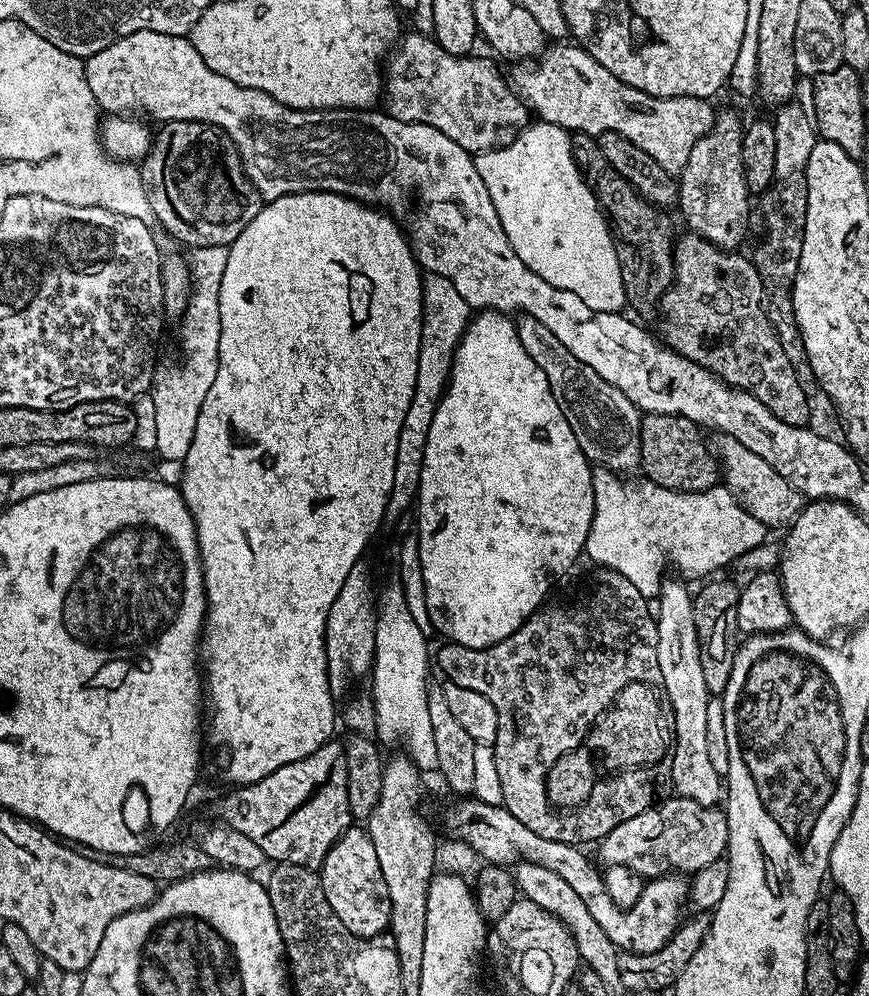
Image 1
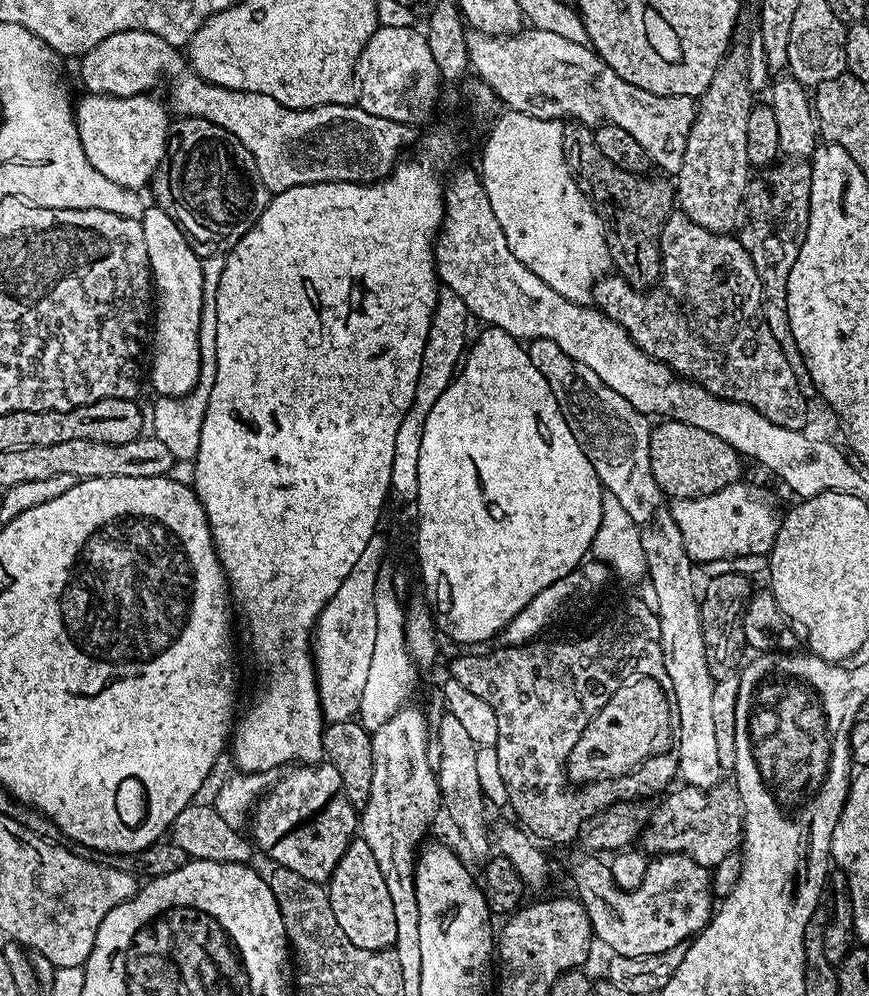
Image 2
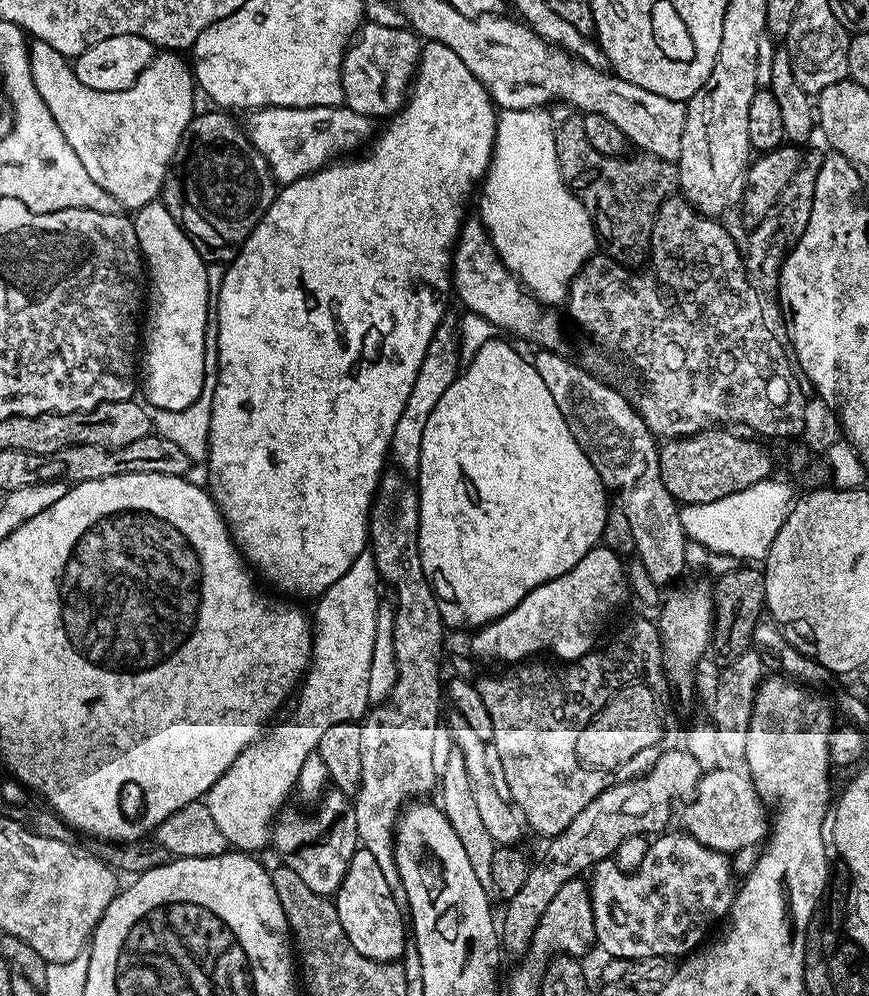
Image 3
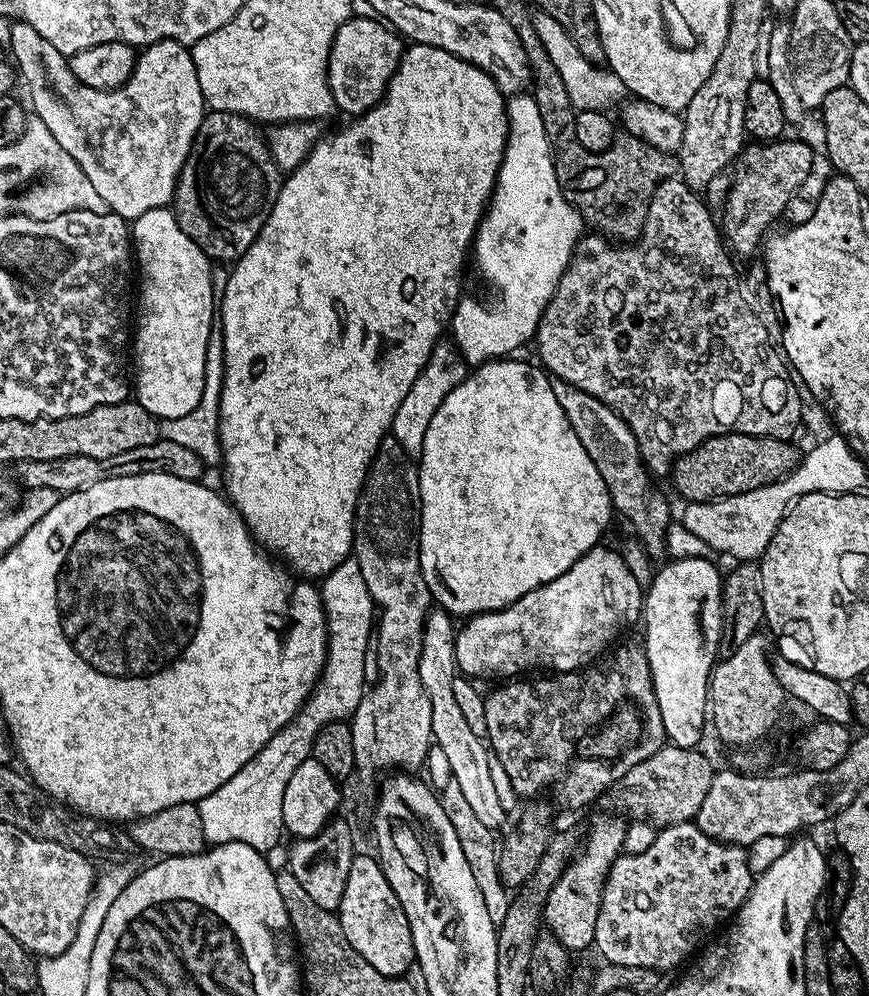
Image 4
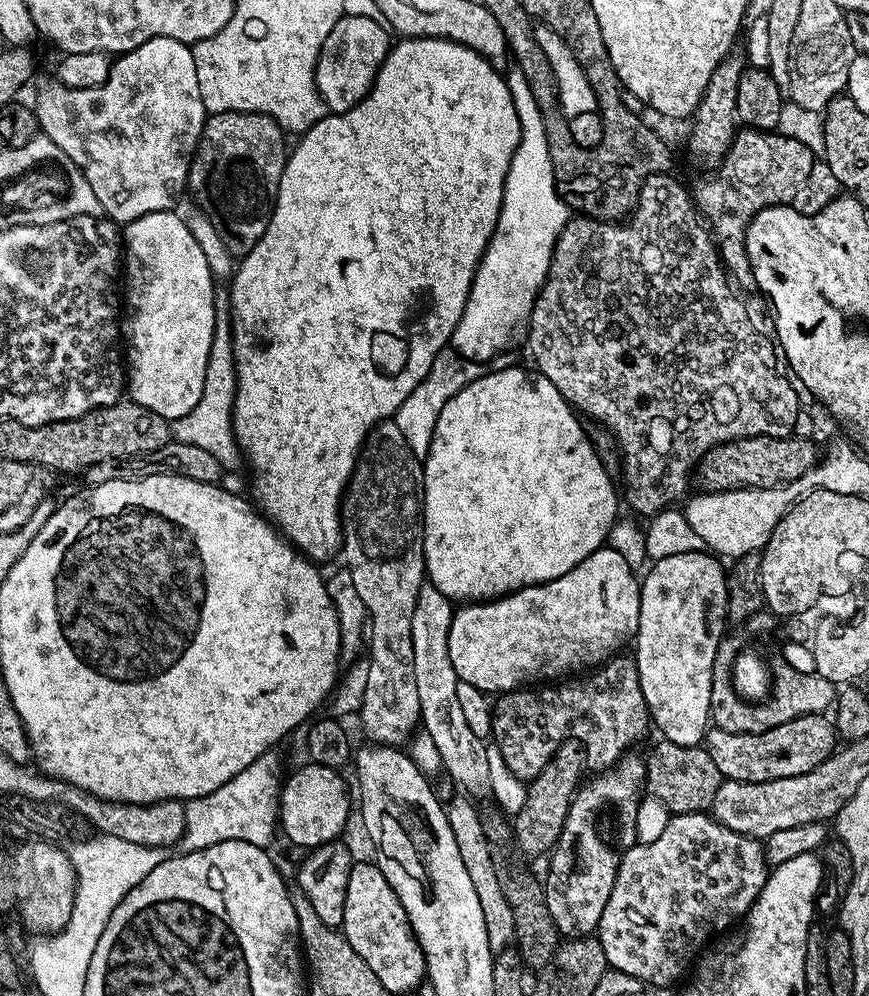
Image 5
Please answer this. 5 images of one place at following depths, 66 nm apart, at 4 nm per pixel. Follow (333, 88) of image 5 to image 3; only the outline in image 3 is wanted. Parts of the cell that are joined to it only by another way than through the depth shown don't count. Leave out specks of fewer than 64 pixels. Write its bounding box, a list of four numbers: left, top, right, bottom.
[340,23,421,118]

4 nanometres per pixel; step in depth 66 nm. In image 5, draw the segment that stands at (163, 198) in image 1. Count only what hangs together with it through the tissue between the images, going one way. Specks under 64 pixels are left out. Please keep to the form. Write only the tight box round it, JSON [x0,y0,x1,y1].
[187,112,286,258]

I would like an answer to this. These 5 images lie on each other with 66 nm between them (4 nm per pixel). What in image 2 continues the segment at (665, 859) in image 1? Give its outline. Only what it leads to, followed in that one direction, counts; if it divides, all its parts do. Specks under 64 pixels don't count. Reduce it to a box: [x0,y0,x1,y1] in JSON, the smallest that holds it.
[642,782,742,869]

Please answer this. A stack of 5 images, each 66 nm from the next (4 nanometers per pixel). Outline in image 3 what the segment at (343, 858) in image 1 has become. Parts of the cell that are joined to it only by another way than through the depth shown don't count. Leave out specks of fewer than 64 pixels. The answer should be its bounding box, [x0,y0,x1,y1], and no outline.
[334,847,406,964]

